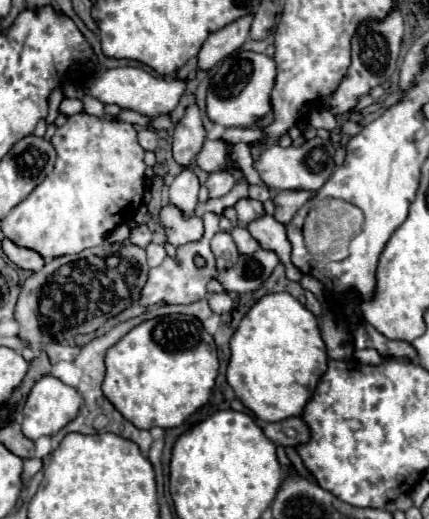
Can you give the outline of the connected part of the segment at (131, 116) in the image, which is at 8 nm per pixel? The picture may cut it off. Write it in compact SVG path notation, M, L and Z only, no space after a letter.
M123 110L118 115L116 115L116 118L121 122L128 122L133 125L138 124L143 127L147 127L153 120L152 118L132 110Z

